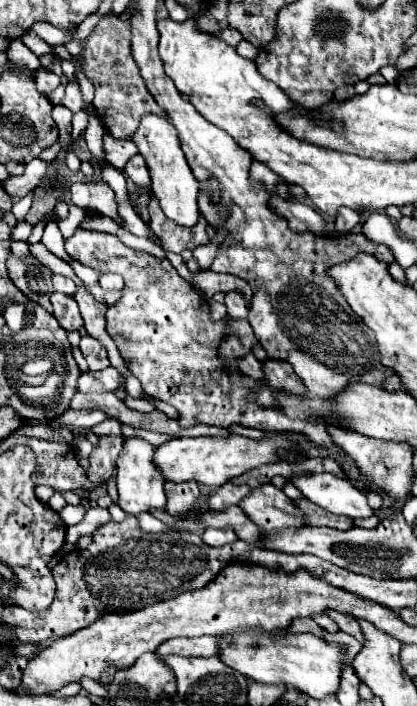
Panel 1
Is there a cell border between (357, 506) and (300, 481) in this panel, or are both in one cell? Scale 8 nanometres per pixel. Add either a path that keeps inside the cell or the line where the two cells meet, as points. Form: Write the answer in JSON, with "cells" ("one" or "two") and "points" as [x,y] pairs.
{"cells":"one","points":[[358,504],[343,496]]}

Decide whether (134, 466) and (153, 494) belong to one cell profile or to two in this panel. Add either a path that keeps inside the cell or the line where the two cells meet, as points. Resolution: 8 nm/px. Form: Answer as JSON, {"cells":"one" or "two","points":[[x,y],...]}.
{"cells":"one","points":[[142,483]]}

